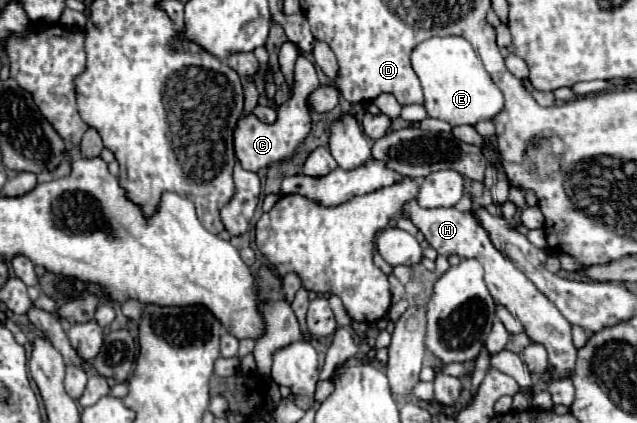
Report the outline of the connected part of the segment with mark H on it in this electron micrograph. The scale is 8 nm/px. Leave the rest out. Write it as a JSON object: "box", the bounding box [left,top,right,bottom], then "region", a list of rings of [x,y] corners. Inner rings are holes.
{"box":[403,200,577,380],"region":[[[411,200],[409,204],[405,204],[403,214],[415,222],[415,226],[425,234],[425,240],[439,254],[443,254],[443,256],[457,254],[459,258],[479,260],[481,266],[485,268],[485,284],[487,284],[493,300],[497,304],[503,304],[515,318],[519,318],[519,322],[525,328],[525,334],[529,336],[529,340],[533,344],[545,346],[545,350],[549,354],[547,372],[551,374],[551,380],[561,380],[561,378],[571,376],[571,372],[575,370],[575,360],[577,360],[577,348],[573,346],[573,340],[571,340],[571,324],[561,316],[561,312],[555,308],[555,304],[547,296],[543,296],[535,288],[535,284],[531,284],[531,280],[521,270],[517,270],[513,266],[513,262],[493,246],[489,234],[479,224],[473,210],[465,210],[465,212],[459,212],[455,208],[425,210],[425,208],[419,208],[419,204],[415,200]]]}

